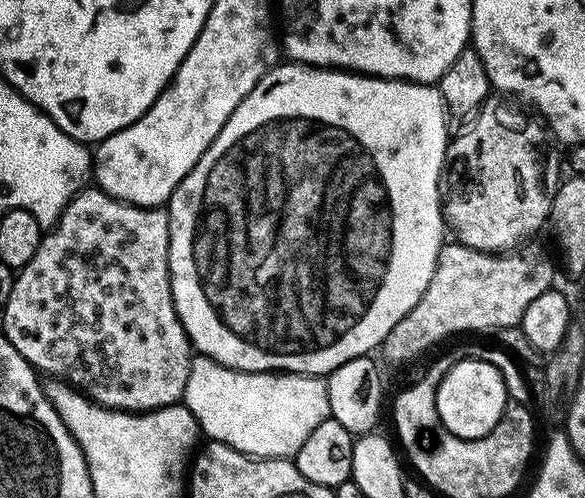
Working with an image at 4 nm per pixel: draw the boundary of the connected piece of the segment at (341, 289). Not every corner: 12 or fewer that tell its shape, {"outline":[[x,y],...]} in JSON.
{"outline":[[271,67],[176,186],[170,289],[325,377],[444,243],[441,91]]}

